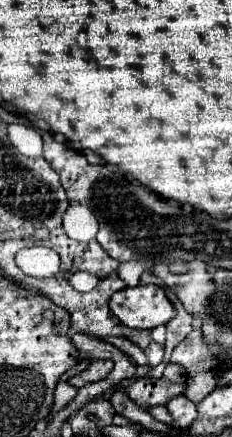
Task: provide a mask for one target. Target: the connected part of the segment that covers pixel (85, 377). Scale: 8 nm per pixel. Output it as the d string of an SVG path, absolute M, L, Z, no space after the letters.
M98 359L98 361L92 361L82 373L70 377L68 383L74 385L74 387L80 387L80 385L86 385L86 383L102 381L102 379L106 379L106 375L112 371L112 367L114 367L114 363L112 363L110 359L106 359L106 361L100 361L100 359Z

